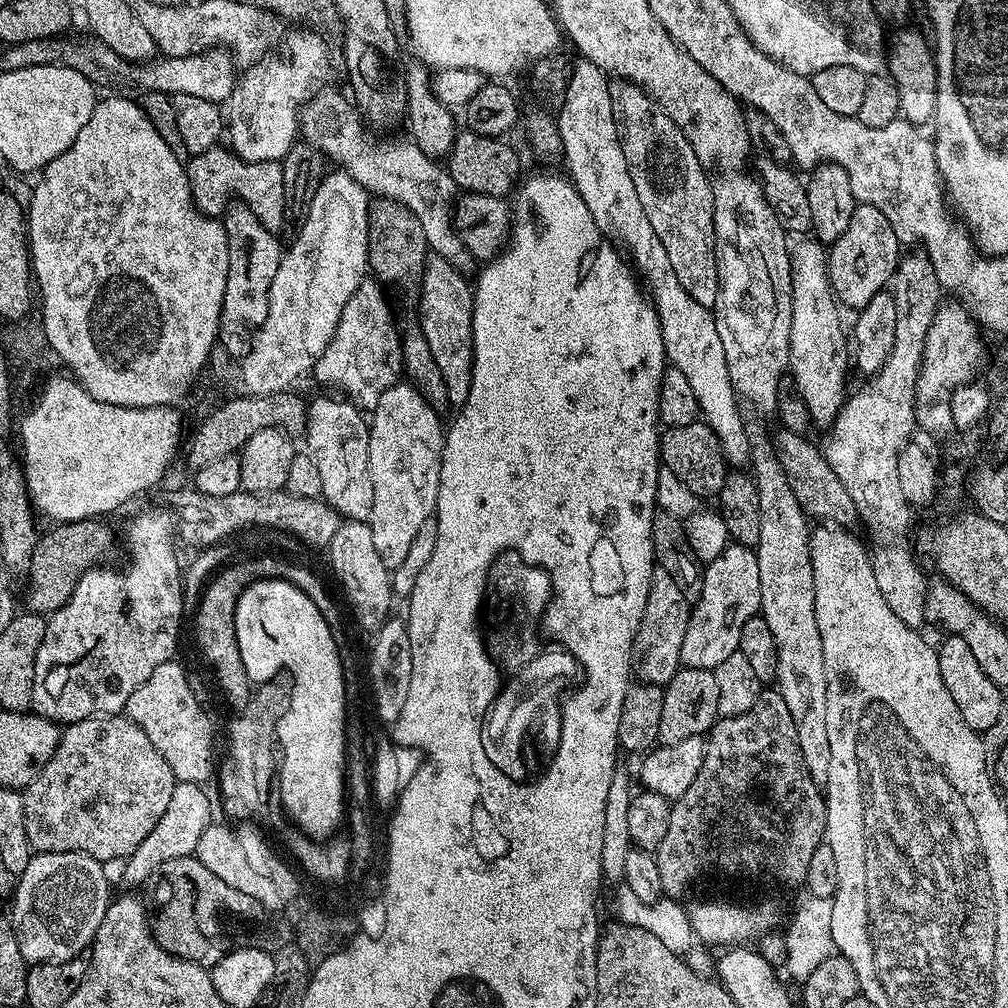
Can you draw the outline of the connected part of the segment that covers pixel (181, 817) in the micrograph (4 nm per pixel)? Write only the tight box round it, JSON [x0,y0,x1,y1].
[121,781,213,890]

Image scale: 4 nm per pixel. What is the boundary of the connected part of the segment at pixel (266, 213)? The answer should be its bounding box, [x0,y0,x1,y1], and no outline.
[188,146,286,233]

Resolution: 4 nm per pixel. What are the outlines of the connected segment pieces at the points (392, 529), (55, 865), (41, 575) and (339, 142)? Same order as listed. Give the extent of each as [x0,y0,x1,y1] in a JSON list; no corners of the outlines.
[[367,382,445,570],[10,852,110,964],[23,518,112,614],[299,87,473,270]]

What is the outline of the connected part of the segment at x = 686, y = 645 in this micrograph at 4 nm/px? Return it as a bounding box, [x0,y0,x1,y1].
[681,543,760,669]

